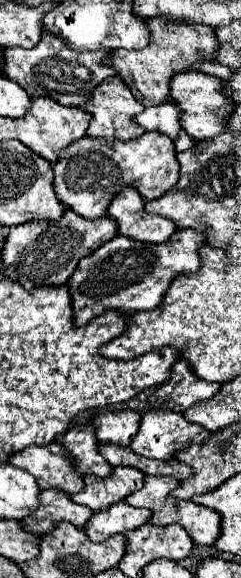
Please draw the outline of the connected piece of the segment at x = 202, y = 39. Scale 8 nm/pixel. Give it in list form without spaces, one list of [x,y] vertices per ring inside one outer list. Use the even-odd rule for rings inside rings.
[[[148,18],[146,26],[150,30],[150,46],[144,50],[128,52],[128,50],[110,50],[104,66],[112,66],[116,74],[126,82],[134,98],[144,106],[156,106],[162,102],[170,102],[170,78],[174,74],[190,70],[194,62],[206,62],[220,48],[214,28],[206,24],[186,24],[186,22],[170,22],[164,18]]]

